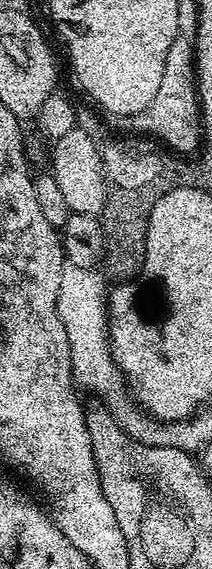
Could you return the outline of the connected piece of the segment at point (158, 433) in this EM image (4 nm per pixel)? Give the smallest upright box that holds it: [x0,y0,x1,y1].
[58,264,174,448]

